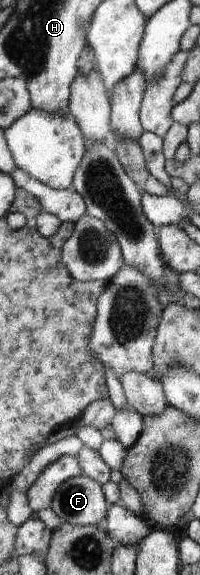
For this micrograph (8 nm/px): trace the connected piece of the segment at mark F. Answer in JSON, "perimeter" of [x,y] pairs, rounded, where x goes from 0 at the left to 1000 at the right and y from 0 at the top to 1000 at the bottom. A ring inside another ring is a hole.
{"perimeter":[[[425,824],[365,830],[295,843],[250,883],[315,910],[485,917],[525,903],[540,883],[505,847]]]}

